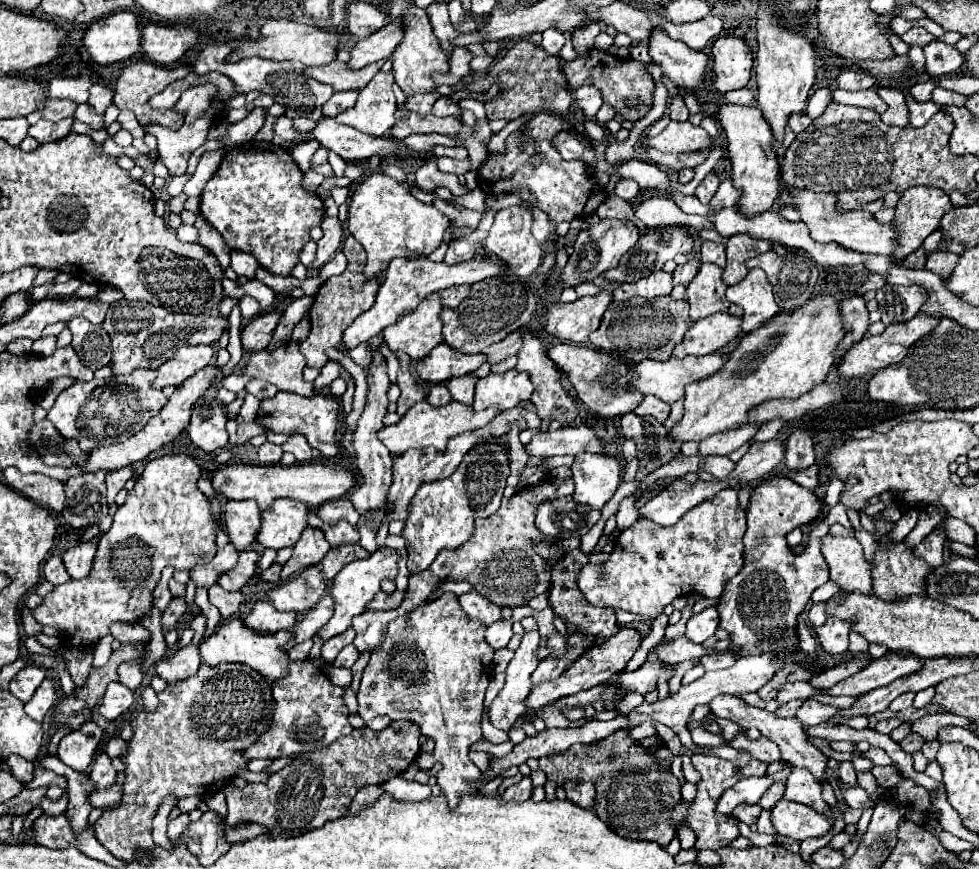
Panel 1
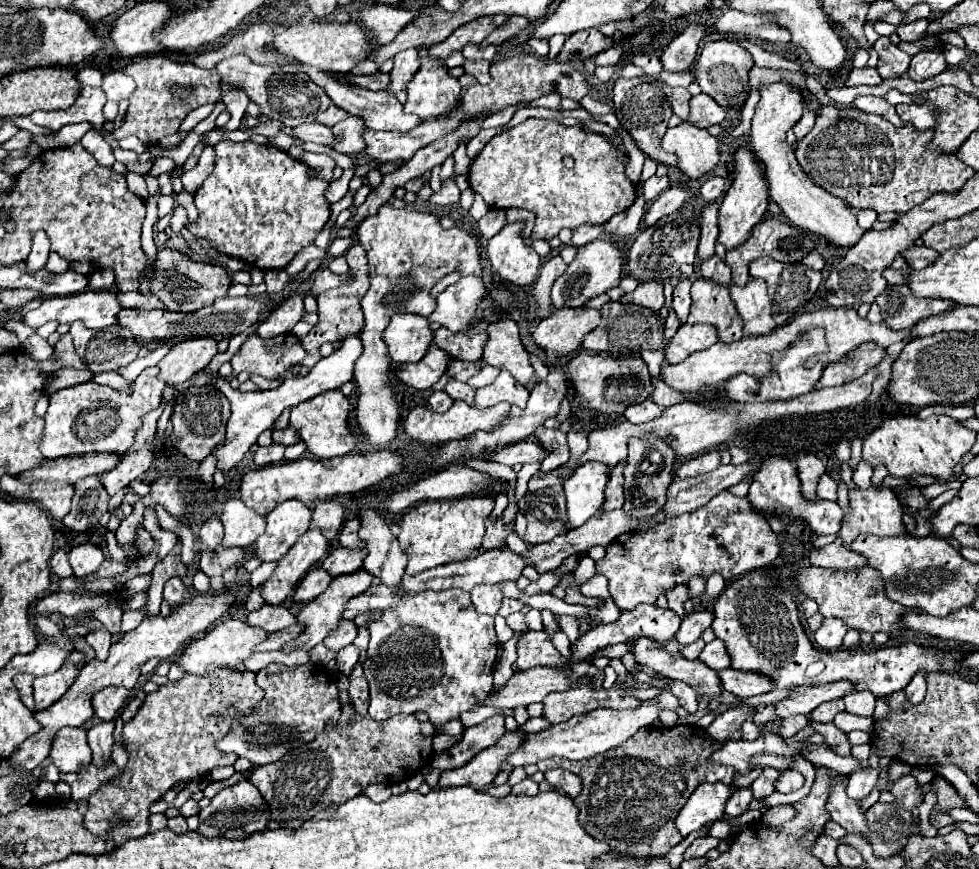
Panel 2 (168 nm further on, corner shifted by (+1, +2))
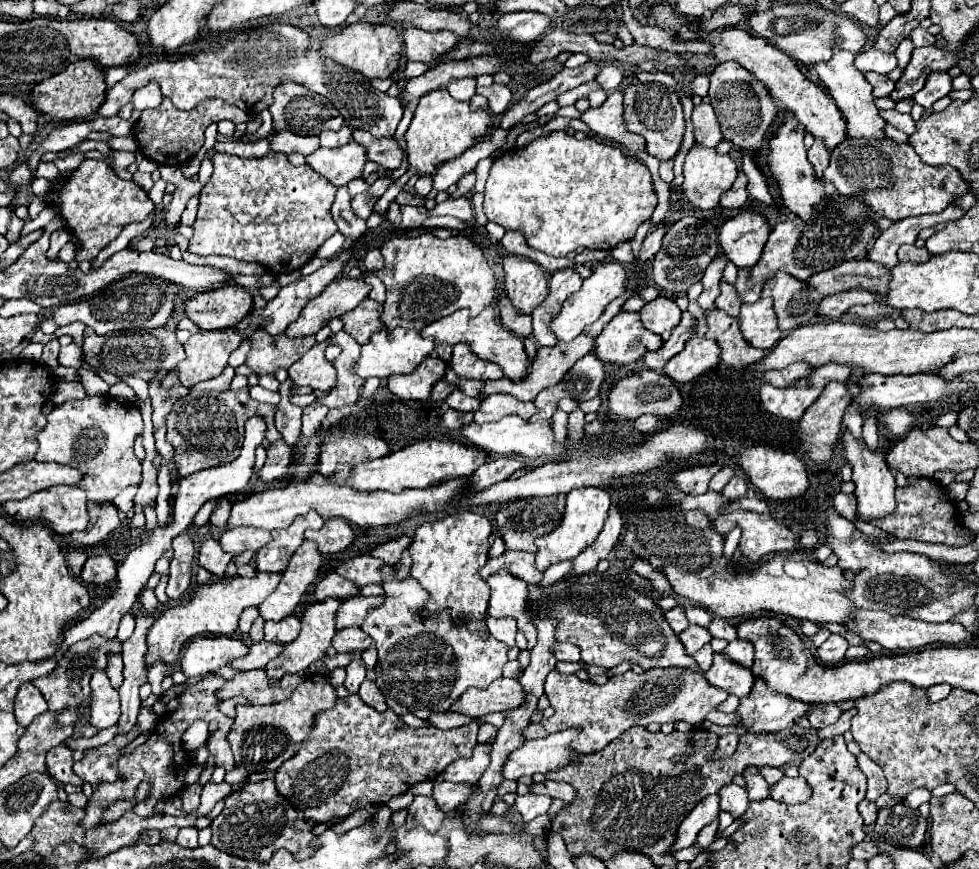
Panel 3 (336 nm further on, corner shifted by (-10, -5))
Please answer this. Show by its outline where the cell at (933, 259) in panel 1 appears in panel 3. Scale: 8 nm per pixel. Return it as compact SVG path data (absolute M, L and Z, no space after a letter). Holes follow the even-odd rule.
M902 245L900 249L898 249L898 259L902 261L902 263L906 263L906 261L912 261L912 263L922 263L922 261L926 261L930 255L928 255L928 251L926 249L918 249L918 247L914 247L914 245Z

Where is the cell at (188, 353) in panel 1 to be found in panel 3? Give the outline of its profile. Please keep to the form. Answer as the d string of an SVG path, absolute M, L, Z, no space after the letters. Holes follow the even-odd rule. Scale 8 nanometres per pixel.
M200 331L184 343L186 359L178 363L180 381L190 389L200 381L218 377L242 337L236 331Z

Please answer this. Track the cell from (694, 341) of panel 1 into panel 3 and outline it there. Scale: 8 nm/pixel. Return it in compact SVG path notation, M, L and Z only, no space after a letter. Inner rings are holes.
M692 337L686 341L684 351L674 355L666 363L664 373L676 383L688 383L700 373L714 369L718 361L718 345L714 343L714 339Z

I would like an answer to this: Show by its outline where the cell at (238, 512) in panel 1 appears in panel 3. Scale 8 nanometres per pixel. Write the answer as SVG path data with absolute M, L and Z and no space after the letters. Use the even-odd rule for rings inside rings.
M236 527L236 529L224 531L218 541L226 553L240 555L242 551L248 551L248 549L258 551L266 543L270 543L270 531L262 531L256 527Z

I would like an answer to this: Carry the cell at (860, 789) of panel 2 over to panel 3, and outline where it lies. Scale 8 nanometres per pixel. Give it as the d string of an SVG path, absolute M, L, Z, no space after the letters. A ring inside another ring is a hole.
M864 799L864 801L860 803L860 815L862 815L862 819L864 819L864 825L872 825L872 823L876 821L876 813L878 813L876 805L870 803L868 799Z

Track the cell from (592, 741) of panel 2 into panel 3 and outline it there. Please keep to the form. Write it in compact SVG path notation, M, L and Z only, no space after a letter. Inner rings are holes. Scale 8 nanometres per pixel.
M566 729L562 733L548 735L546 739L526 741L508 755L502 767L502 777L518 781L522 775L532 777L534 773L548 773L550 769L558 769L574 753L570 743L576 739L576 735L578 731Z

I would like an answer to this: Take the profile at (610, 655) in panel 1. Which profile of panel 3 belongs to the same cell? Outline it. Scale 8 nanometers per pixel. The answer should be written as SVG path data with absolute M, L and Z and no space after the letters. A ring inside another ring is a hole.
M496 679L486 689L470 689L466 695L458 699L450 707L450 711L468 715L468 717L482 717L496 711L510 711L524 703L524 691L516 679Z

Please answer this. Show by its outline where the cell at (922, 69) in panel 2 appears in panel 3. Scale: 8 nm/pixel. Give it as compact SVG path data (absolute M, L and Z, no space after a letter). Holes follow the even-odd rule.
M934 73L928 77L926 85L912 97L924 109L930 109L938 99L946 97L952 91L952 77L948 73Z

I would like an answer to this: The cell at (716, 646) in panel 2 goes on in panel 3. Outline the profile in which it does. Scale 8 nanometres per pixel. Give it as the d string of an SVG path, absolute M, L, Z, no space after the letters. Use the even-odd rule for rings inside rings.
M744 639L730 641L728 647L724 649L724 655L730 655L730 659L734 659L736 663L742 663L744 667L752 667L752 663L754 663L754 647L752 647L752 643L748 643Z

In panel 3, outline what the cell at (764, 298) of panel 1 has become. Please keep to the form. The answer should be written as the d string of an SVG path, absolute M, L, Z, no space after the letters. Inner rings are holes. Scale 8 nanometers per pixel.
M758 299L758 303L742 305L740 333L750 345L764 351L770 351L778 343L782 333L778 331L778 319L770 299Z

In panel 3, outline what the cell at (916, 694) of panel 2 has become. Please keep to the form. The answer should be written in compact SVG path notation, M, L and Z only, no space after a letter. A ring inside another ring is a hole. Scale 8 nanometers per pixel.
M934 685L934 687L926 689L926 693L928 693L930 701L942 701L942 699L946 699L946 697L948 697L948 693L950 693L950 691L952 691L952 687L950 687L950 685Z

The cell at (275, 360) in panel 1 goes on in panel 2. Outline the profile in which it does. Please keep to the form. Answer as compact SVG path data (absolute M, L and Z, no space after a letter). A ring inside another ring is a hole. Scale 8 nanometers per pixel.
M251 334L241 350L231 358L233 376L239 372L249 372L267 380L281 380L281 374L295 364L293 358L305 356L307 352L301 340L293 334L281 334L271 340L259 340L255 334Z

